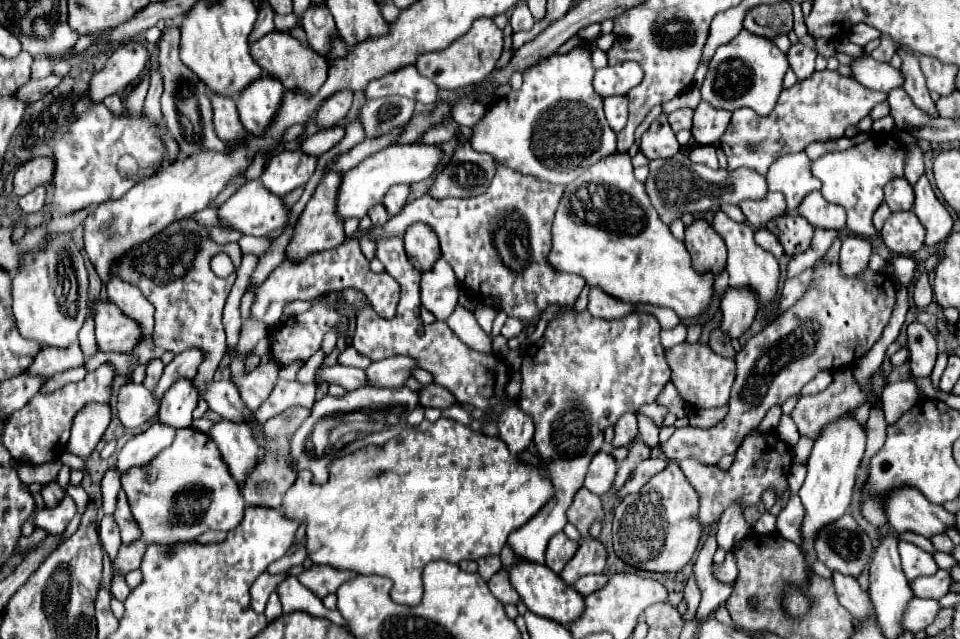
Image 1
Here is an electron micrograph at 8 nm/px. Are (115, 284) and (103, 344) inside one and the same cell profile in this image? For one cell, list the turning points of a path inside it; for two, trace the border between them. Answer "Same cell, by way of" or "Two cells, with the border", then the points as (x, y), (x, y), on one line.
Two cells, with the border (108, 299), (113, 301), (122, 310), (124, 315), (127, 315), (127, 317), (139, 324), (141, 340)

